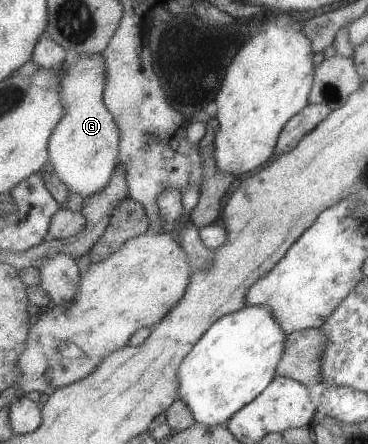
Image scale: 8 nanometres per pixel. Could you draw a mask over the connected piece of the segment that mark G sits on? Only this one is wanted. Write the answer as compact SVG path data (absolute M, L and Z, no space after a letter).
M103 54L81 55L76 60L66 61L63 77L63 103L67 107L67 115L58 124L50 139L50 163L54 173L69 191L84 199L93 197L99 191L105 191L111 183L119 163L119 125L114 115L110 113L104 101L104 92L107 86L107 65Z

